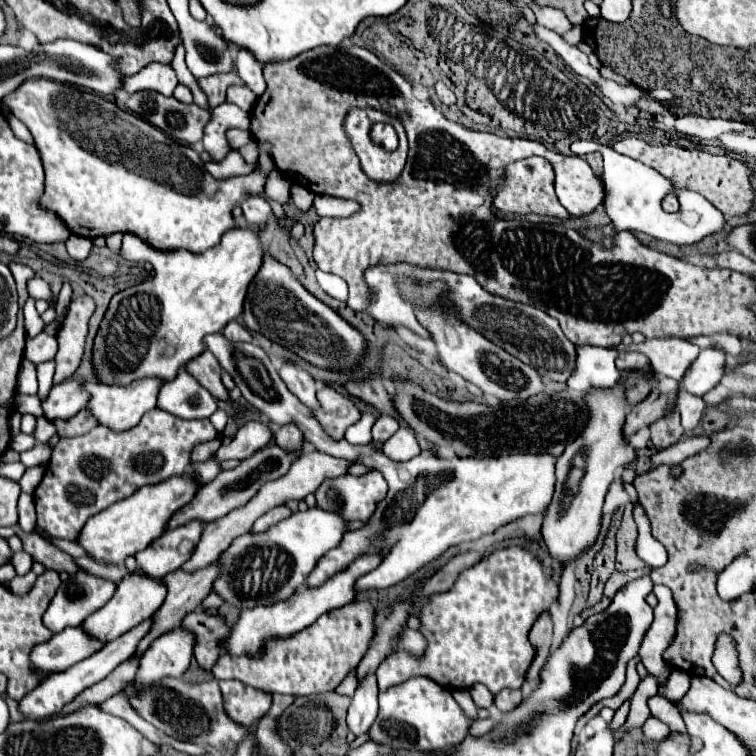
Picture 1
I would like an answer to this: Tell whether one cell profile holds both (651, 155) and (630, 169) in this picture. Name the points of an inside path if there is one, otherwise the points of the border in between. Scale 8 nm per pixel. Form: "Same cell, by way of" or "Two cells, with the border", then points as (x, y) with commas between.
Two cells, with the border (612, 146), (617, 152), (628, 154), (631, 158), (650, 166), (653, 170), (659, 172), (661, 176), (668, 178), (677, 190), (693, 191)

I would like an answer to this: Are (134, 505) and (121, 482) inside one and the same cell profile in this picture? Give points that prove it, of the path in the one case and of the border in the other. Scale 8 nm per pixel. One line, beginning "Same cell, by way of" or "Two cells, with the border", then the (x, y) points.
Two cells, with the border (94, 515), (110, 508), (111, 504), (132, 496), (143, 486), (155, 485), (166, 481)

